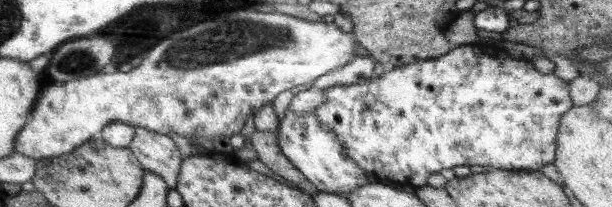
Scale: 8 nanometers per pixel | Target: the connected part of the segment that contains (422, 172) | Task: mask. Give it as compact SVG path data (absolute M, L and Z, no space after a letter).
M475 43L458 45L451 48L449 53L431 58L429 60L419 60L401 65L386 71L384 75L375 76L368 81L353 84L352 86L333 86L323 89L326 100L314 110L316 116L332 129L340 142L344 145L350 160L356 161L359 167L362 167L368 174L374 175L379 181L385 181L397 185L402 185L409 190L415 190L424 187L427 184L427 178L430 174L437 174L443 169L453 169L460 165L482 165L490 168L504 170L529 170L539 172L547 164L553 164L556 156L556 137L560 117L574 106L570 96L570 85L568 81L561 79L554 73L541 73L533 63L528 60L514 58L499 44L490 45L489 43Z

